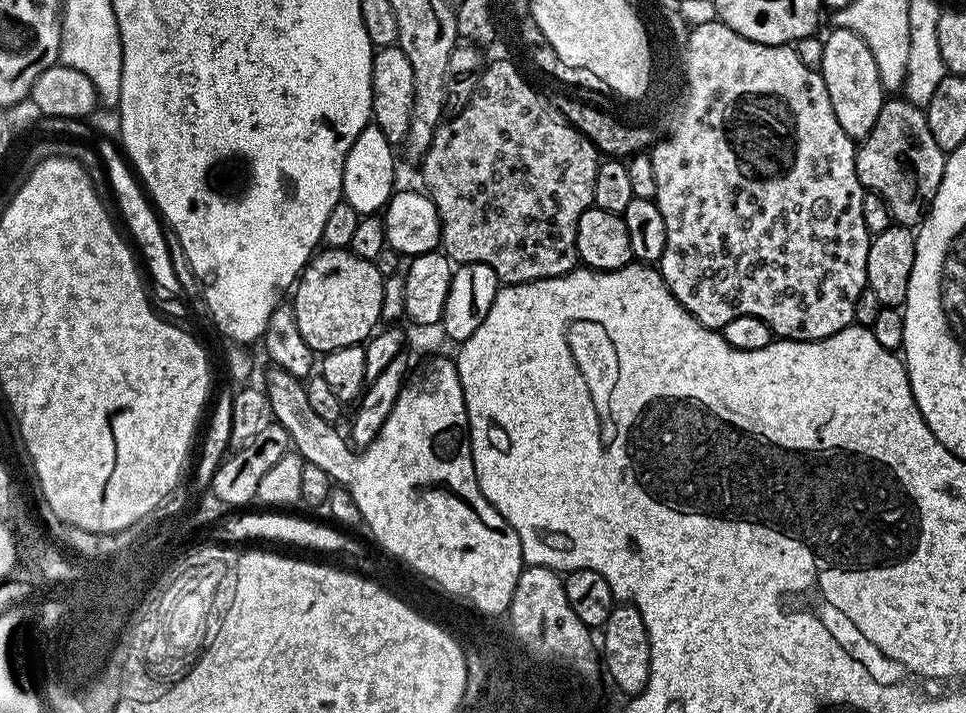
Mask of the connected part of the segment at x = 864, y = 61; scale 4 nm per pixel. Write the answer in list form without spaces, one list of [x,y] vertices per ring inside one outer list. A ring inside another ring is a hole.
[[[836,26],[833,29],[829,36],[823,37],[824,49],[818,71],[824,79],[826,94],[830,94],[830,106],[834,106],[834,118],[838,118],[838,126],[846,130],[853,142],[859,142],[865,140],[874,130],[874,122],[878,122],[886,93],[878,78],[878,66],[874,66],[874,54],[870,54],[870,46],[866,46],[866,42],[862,42],[862,38],[858,38],[858,34],[854,34],[849,28]]]

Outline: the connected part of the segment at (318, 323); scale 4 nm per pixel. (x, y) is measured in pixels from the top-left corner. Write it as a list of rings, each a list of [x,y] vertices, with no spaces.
[[[324,248],[309,260],[294,285],[296,297],[291,297],[290,303],[294,310],[294,322],[298,322],[298,334],[302,334],[306,346],[310,346],[313,353],[323,354],[342,350],[342,346],[363,345],[377,331],[381,323],[385,273],[379,272],[376,267],[373,261],[363,260],[361,256],[343,248]]]

